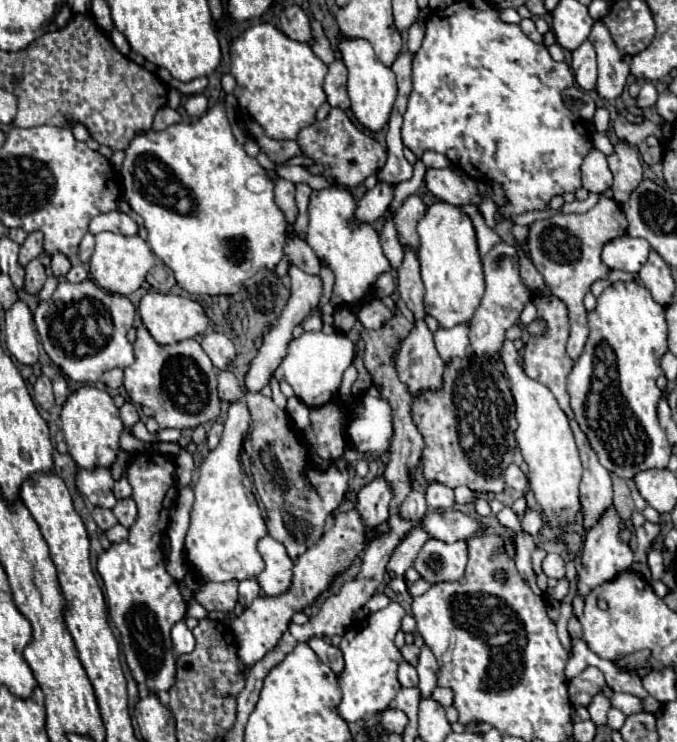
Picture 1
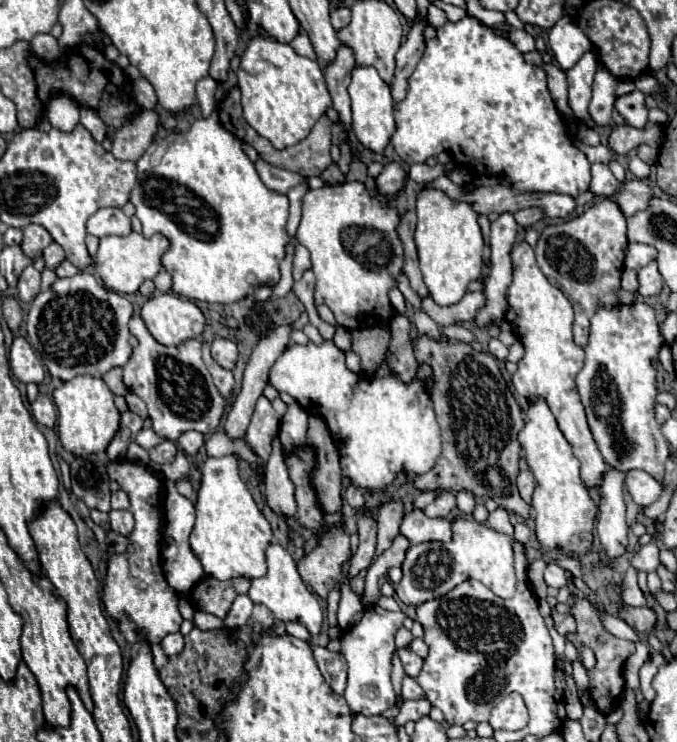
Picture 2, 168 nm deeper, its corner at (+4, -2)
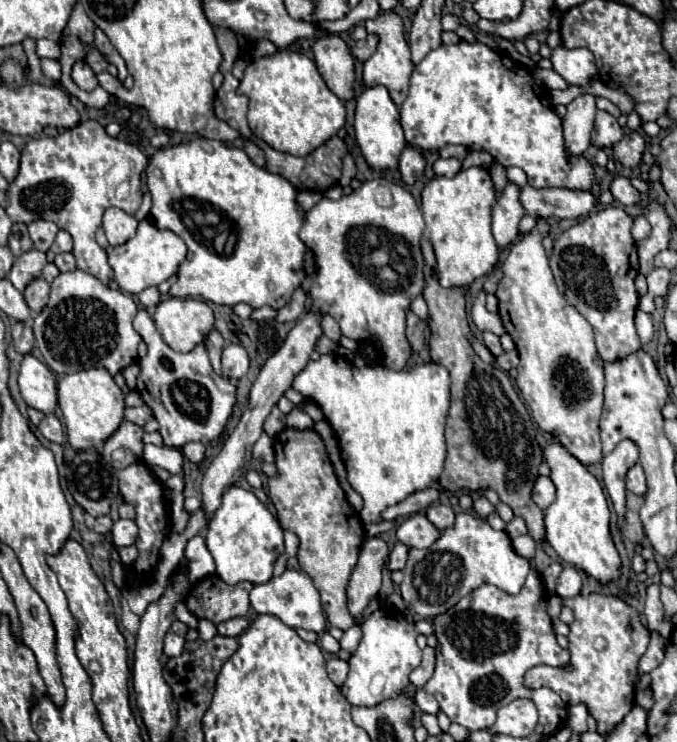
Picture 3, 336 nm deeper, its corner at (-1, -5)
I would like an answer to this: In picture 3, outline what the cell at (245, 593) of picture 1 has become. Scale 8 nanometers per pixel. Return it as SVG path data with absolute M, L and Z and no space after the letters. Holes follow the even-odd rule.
M233 617L233 619L225 621L225 623L219 623L219 625L217 625L217 631L219 631L219 635L237 637L237 635L241 635L249 625L251 625L251 619L249 619L249 617Z

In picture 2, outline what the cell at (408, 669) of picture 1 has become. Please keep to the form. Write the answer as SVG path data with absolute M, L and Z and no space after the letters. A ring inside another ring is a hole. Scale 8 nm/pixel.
M410 676L404 678L404 684L402 684L402 698L404 700L416 700L416 698L424 698L424 690L418 686L418 682Z

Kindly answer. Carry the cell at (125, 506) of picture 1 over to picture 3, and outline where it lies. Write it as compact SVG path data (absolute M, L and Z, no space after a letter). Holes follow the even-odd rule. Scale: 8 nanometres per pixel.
M119 519L113 529L113 543L115 547L127 547L127 545L133 545L135 539L137 539L137 523L131 521L131 519Z

